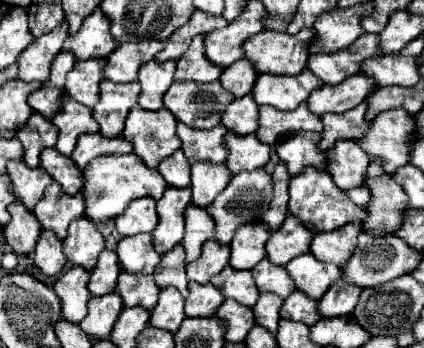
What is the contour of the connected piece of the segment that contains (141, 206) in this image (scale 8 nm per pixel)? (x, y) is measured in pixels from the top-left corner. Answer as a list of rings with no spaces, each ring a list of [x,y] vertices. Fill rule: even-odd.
[[[139,198],[131,200],[125,212],[121,212],[115,218],[117,230],[125,236],[141,234],[141,232],[153,232],[157,226],[157,210],[155,210],[155,200],[153,198]]]

